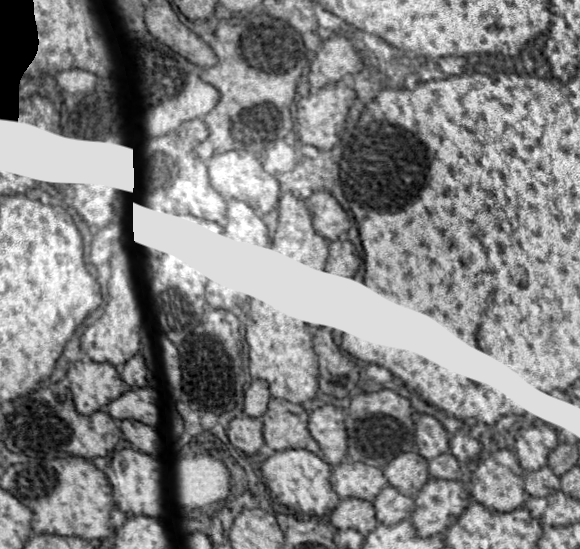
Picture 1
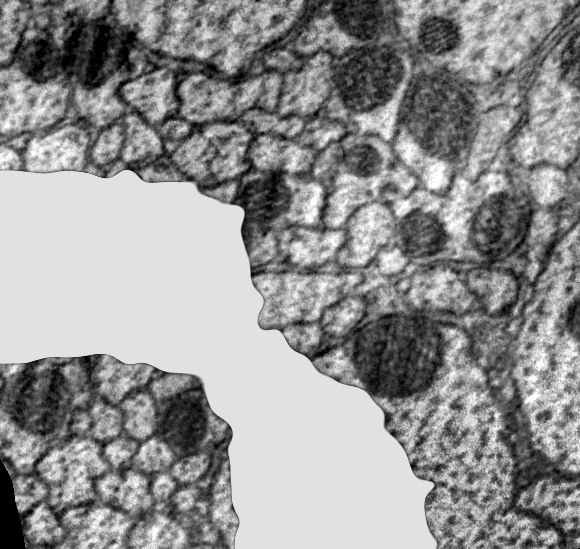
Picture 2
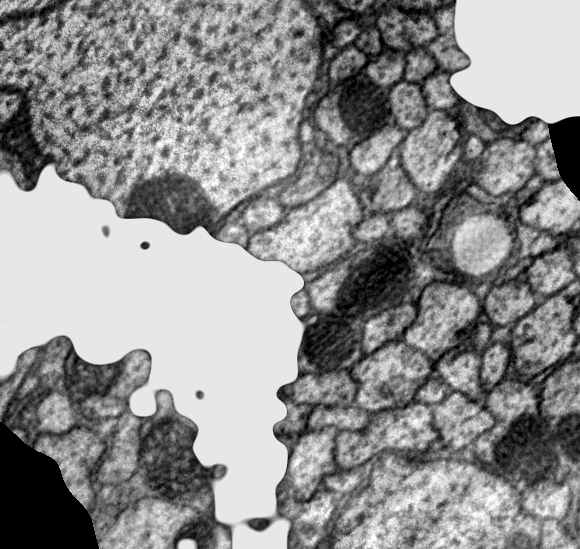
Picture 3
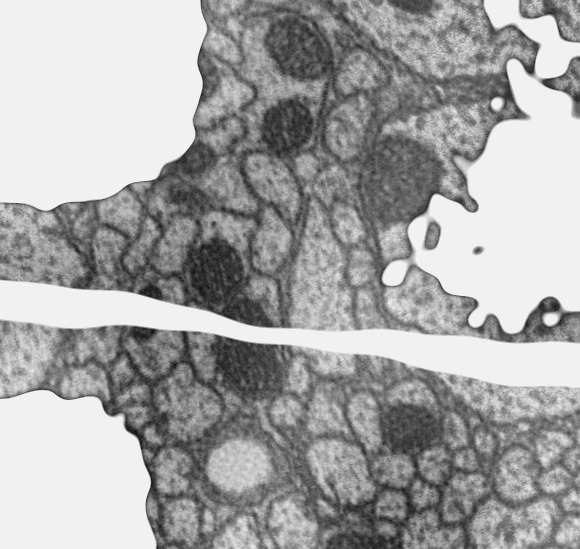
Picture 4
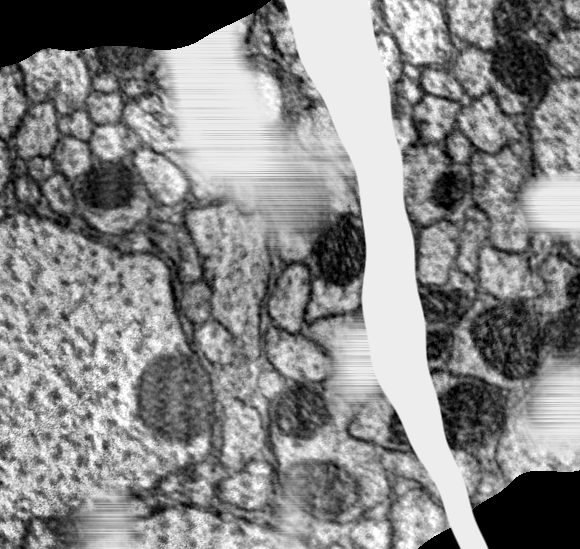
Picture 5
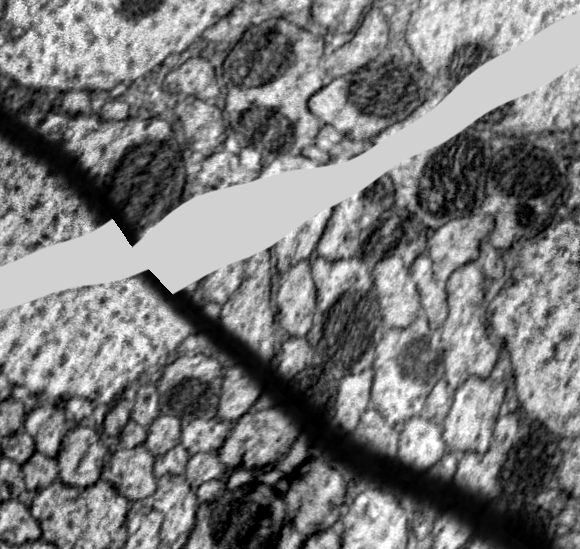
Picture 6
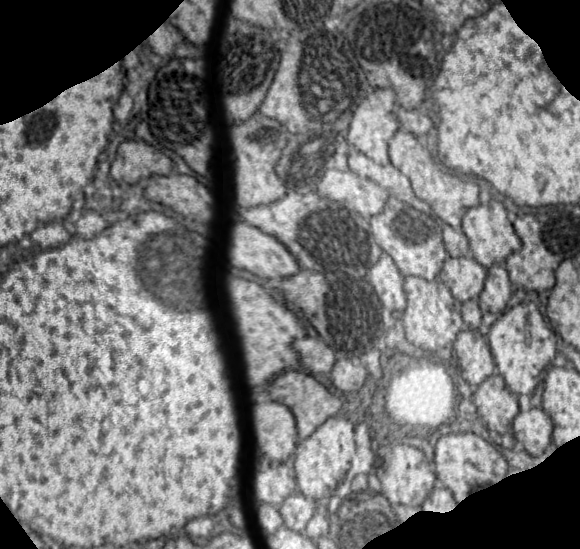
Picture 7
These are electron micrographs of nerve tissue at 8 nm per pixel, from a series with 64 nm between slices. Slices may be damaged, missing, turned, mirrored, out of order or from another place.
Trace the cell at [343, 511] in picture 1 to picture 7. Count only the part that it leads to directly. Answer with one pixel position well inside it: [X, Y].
[296, 512]

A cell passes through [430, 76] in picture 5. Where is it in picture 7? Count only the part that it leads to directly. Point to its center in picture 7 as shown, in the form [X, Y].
[497, 292]

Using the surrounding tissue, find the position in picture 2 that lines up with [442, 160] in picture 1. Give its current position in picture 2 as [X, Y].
[416, 403]

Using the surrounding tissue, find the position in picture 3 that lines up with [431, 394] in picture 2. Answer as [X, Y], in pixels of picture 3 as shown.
[127, 187]

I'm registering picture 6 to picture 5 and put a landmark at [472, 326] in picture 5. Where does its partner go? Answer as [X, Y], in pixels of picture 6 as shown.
[420, 200]

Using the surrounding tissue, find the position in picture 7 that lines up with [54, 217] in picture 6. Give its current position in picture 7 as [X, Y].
[103, 415]

